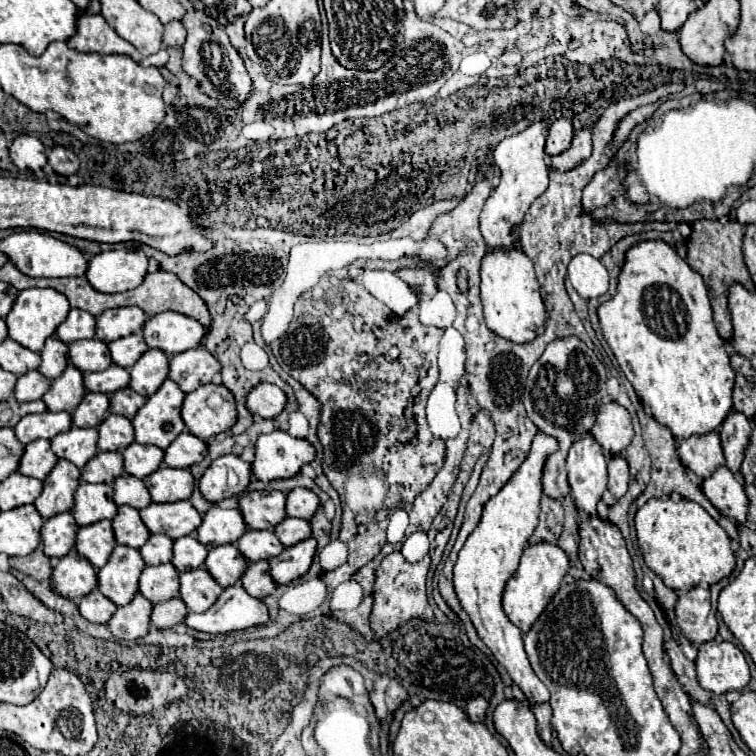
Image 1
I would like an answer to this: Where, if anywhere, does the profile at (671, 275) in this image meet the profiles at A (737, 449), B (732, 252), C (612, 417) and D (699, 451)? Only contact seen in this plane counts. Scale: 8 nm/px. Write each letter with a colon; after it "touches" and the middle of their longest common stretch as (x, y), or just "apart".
A: touches (724, 420)
B: touches (709, 299)
C: apart
D: touches (698, 435)

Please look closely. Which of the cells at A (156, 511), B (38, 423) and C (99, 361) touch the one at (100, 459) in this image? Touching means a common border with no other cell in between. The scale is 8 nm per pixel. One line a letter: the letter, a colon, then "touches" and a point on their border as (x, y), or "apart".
A: apart
B: apart
C: apart

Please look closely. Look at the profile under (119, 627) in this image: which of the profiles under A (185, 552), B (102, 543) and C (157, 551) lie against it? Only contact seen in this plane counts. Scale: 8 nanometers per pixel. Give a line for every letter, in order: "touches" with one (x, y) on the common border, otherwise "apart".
A: apart
B: apart
C: apart

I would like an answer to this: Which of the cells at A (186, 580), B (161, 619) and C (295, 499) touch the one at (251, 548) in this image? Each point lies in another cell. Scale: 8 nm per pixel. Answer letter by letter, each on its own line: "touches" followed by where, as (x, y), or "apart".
A: apart
B: apart
C: apart

